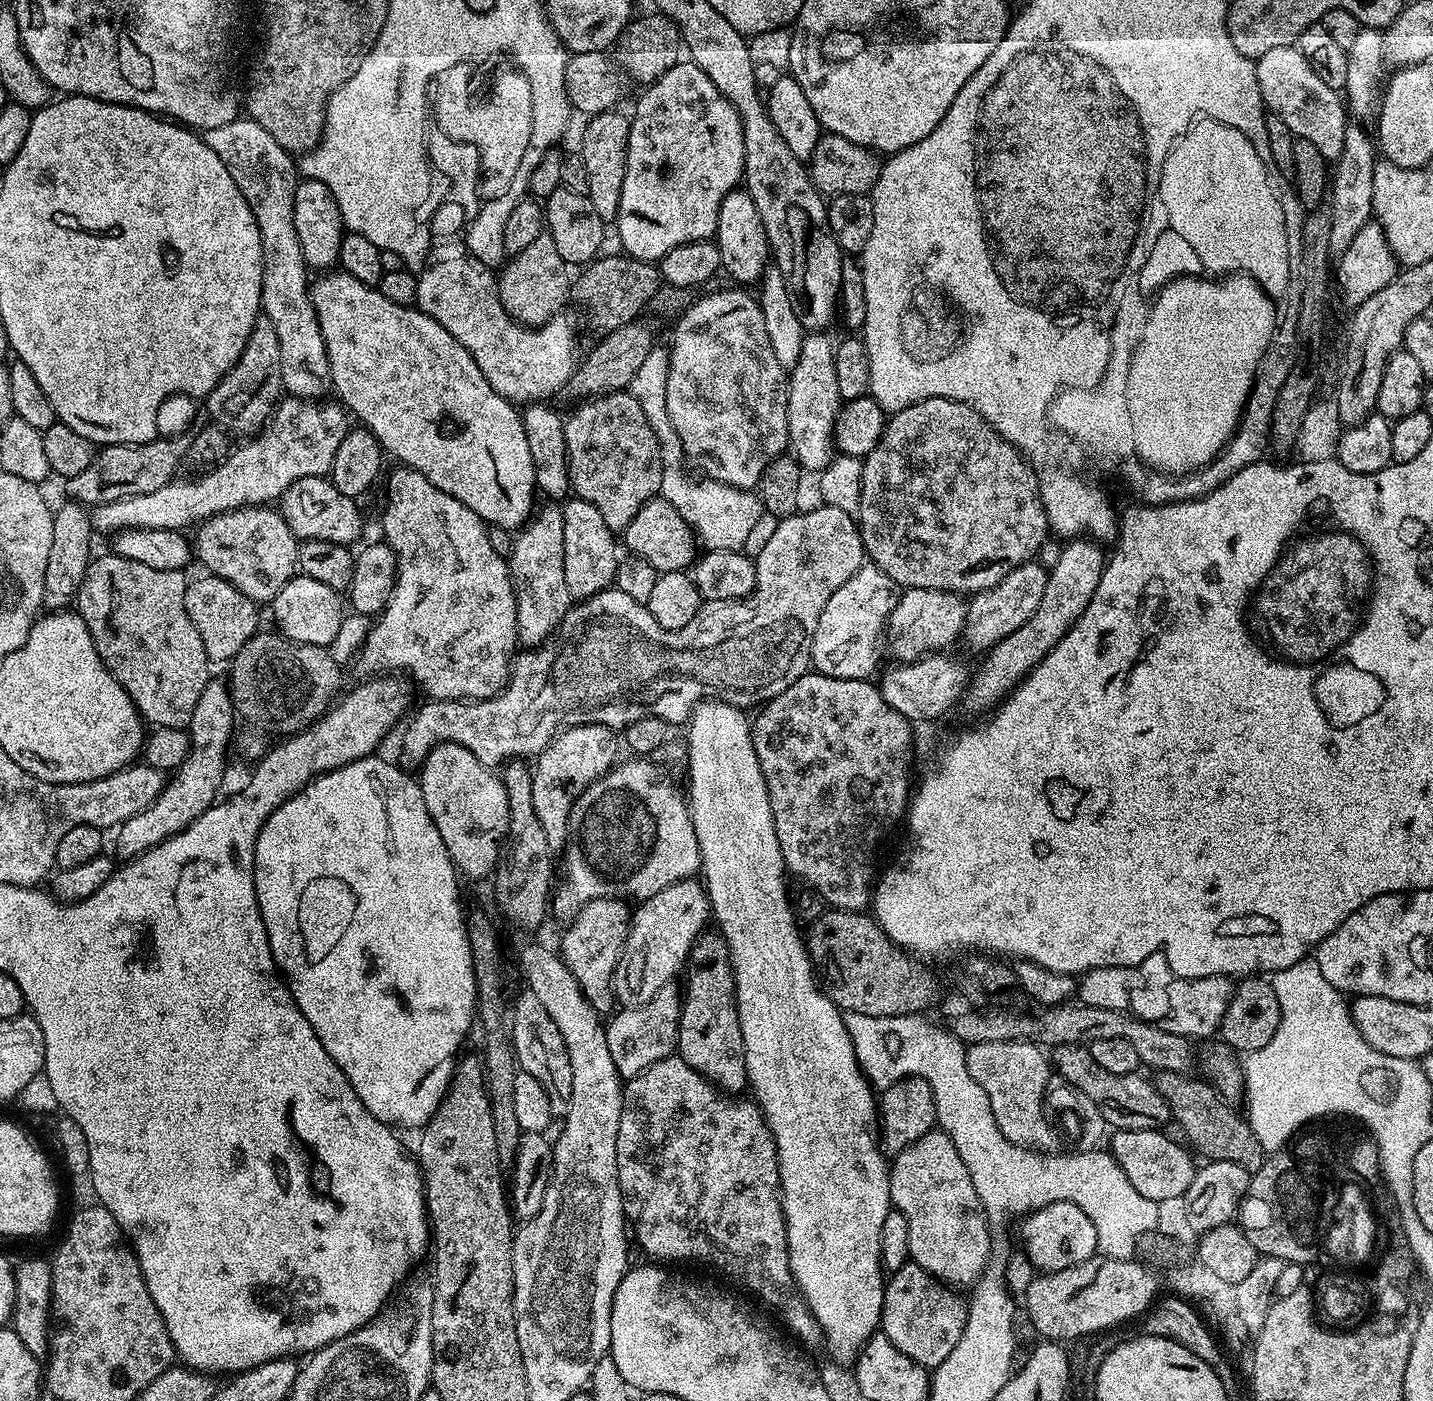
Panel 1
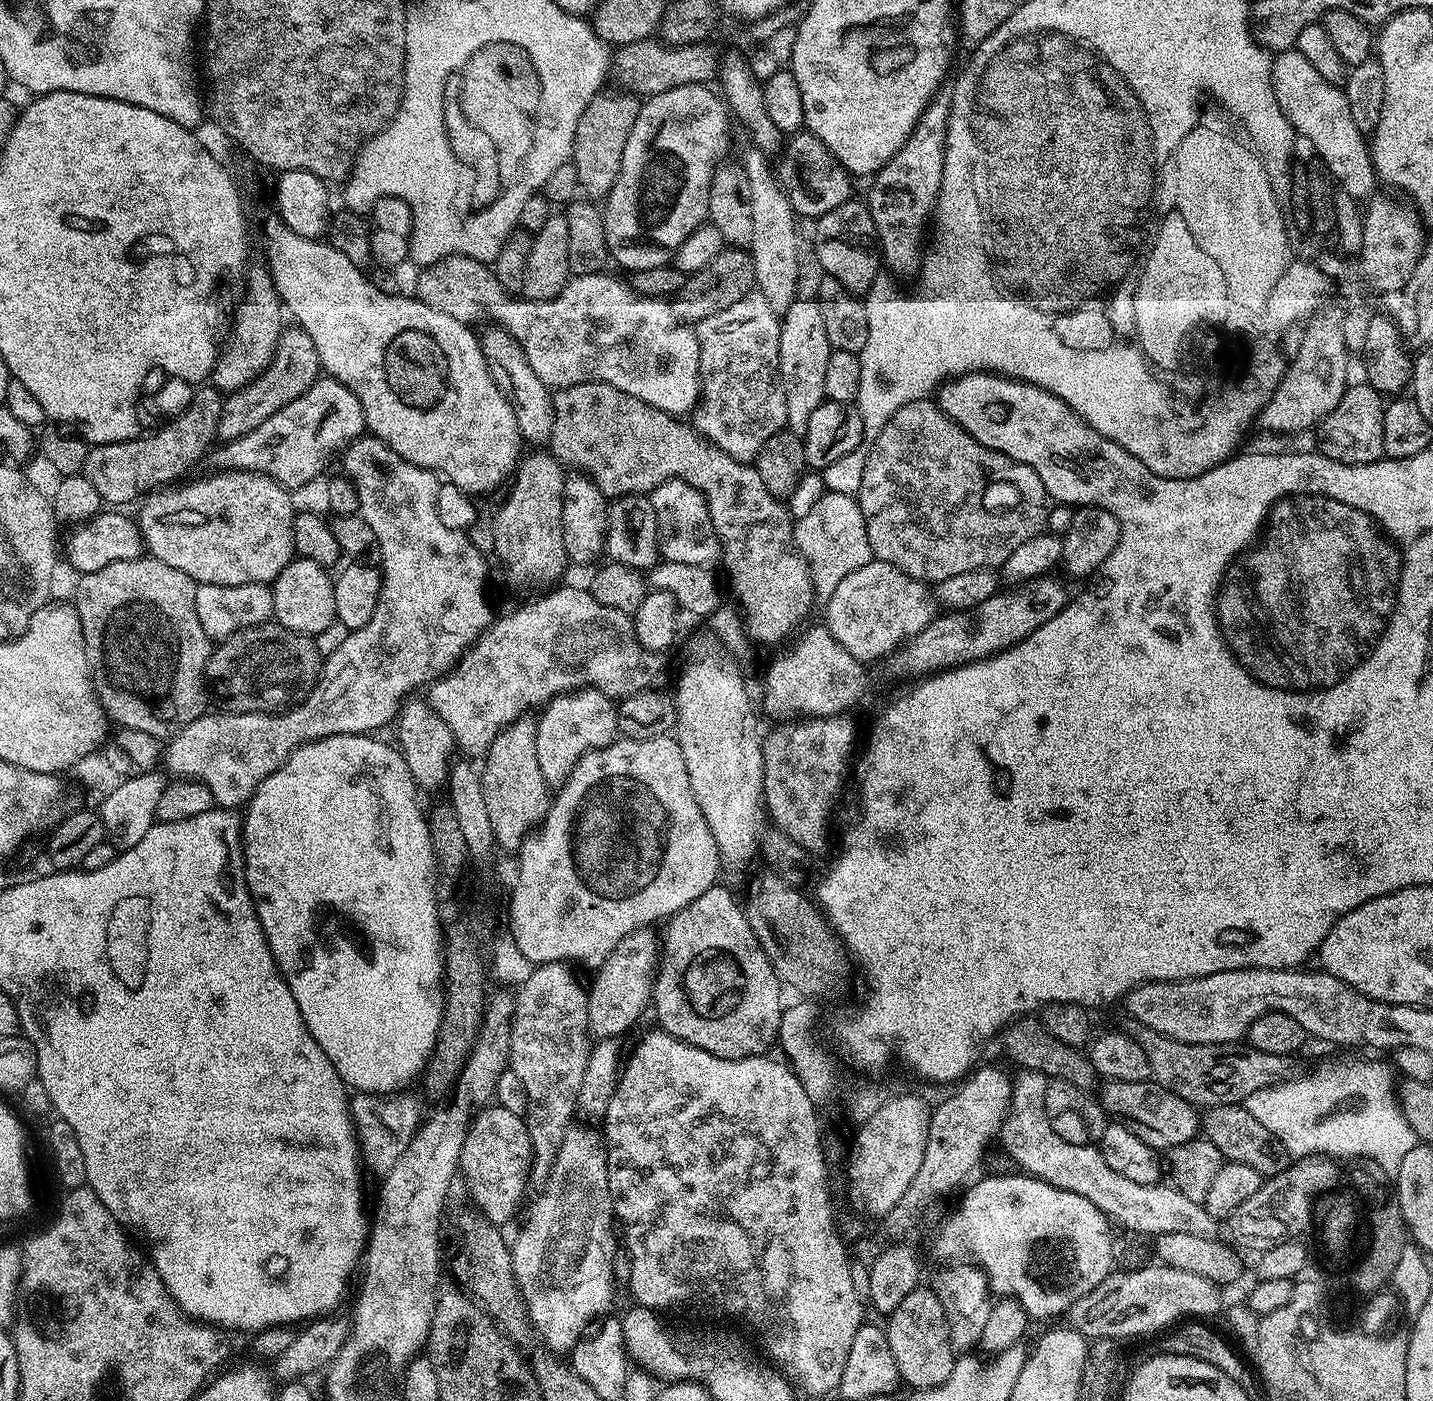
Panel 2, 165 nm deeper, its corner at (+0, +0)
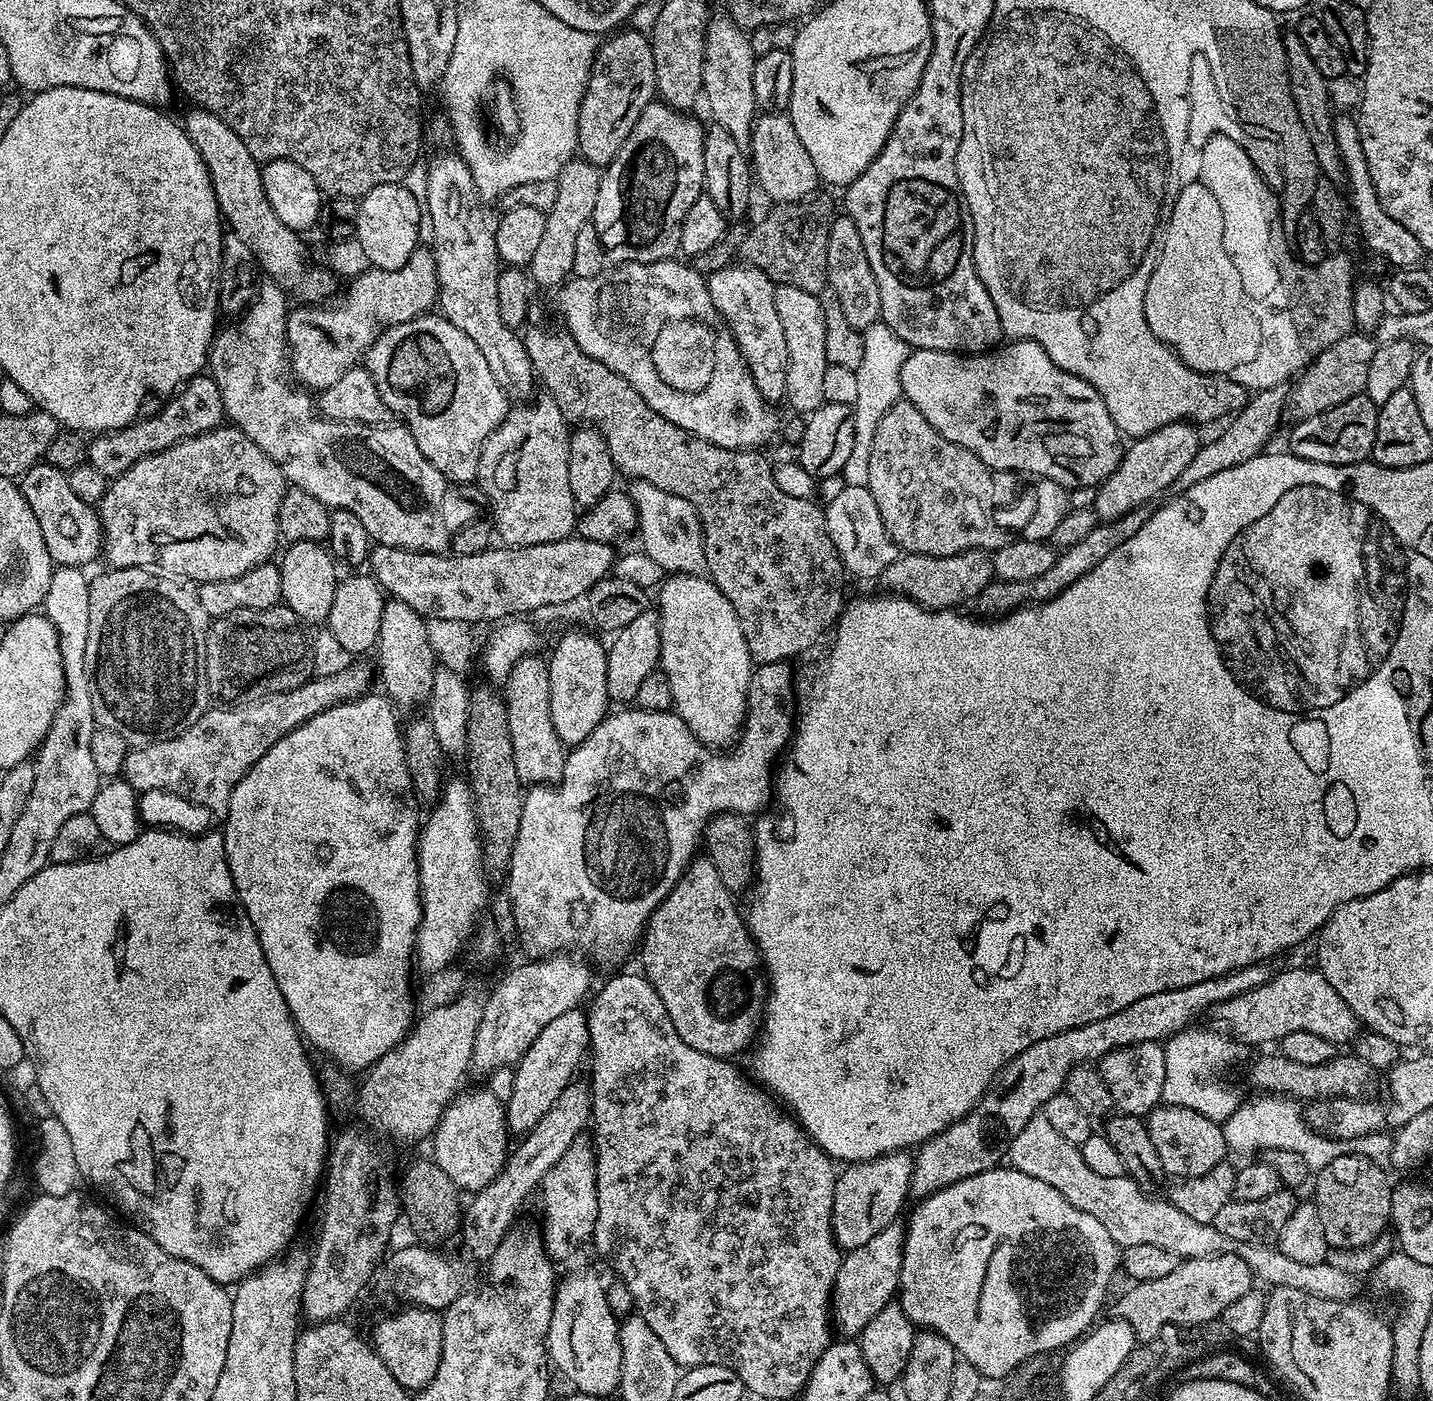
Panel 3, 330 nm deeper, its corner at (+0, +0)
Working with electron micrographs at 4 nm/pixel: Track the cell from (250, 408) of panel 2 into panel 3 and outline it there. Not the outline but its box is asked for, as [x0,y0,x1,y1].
[286,246,440,390]

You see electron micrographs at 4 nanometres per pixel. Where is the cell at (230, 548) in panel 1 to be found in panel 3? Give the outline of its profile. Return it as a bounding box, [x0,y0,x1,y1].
[98,426,286,582]

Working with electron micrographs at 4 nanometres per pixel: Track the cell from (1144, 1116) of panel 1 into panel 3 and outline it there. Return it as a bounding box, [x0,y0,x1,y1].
[1146,1103,1230,1177]

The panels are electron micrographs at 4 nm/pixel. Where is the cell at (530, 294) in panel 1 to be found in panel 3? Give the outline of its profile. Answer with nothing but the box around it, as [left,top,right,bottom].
[530,158,601,290]

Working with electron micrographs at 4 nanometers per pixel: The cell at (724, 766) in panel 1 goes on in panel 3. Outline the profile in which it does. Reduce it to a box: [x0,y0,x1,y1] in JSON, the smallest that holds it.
[659,575,754,750]

